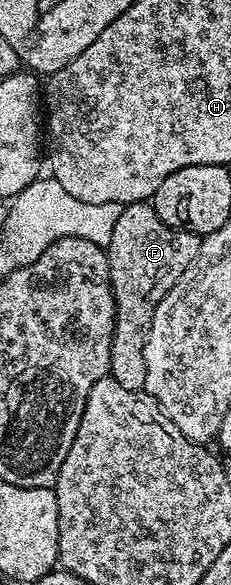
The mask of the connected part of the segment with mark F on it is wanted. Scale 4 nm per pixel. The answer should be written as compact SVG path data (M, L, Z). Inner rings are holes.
M139 200L121 207L118 222L114 222L114 234L106 246L110 286L116 303L114 334L110 346L108 371L126 390L144 391L146 386L146 342L150 338L150 326L154 322L154 310L158 302L186 274L186 270L198 258L201 237L193 232L166 226L154 210L151 202Z

